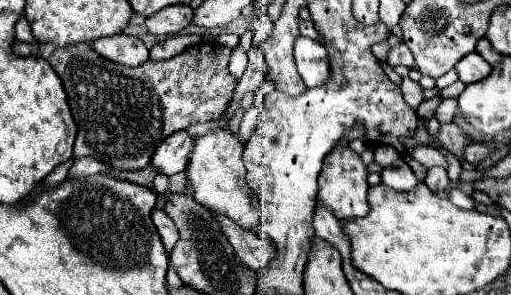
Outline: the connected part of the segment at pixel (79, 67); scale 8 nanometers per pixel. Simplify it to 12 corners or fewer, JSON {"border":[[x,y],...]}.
{"border":[[88,43],[48,61],[74,157],[148,167],[168,135],[222,117],[232,49],[126,67]]}

